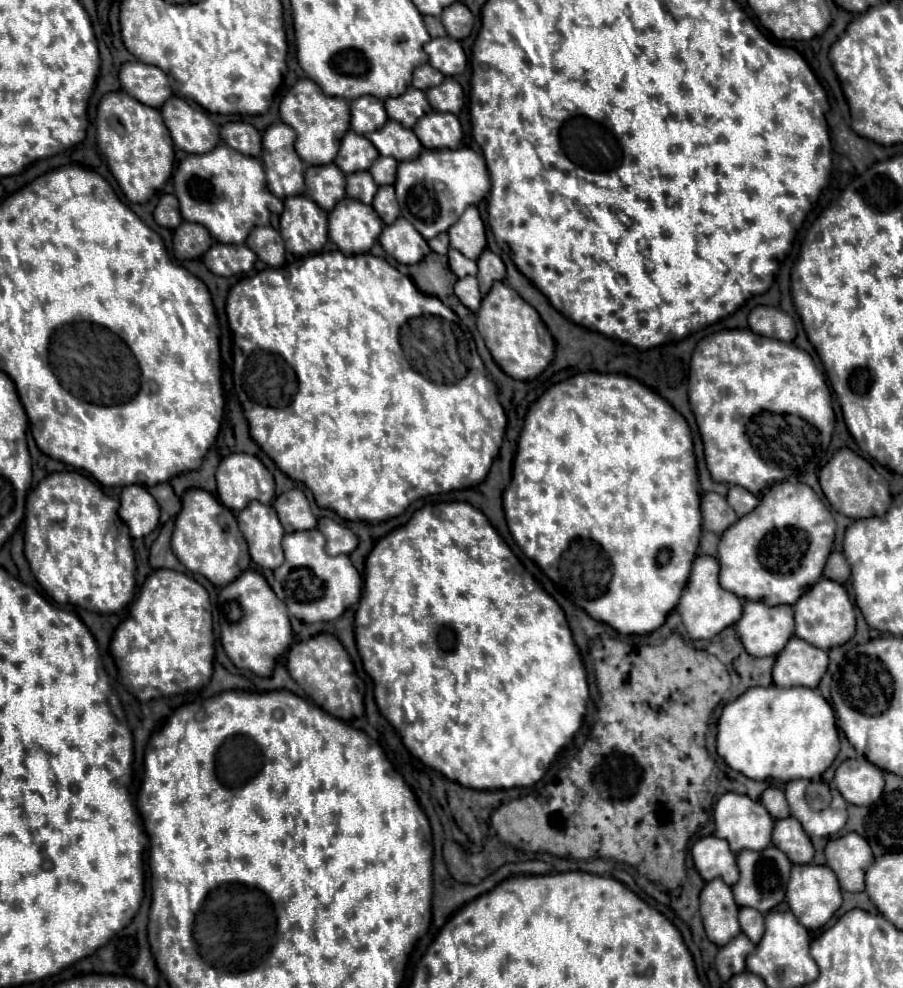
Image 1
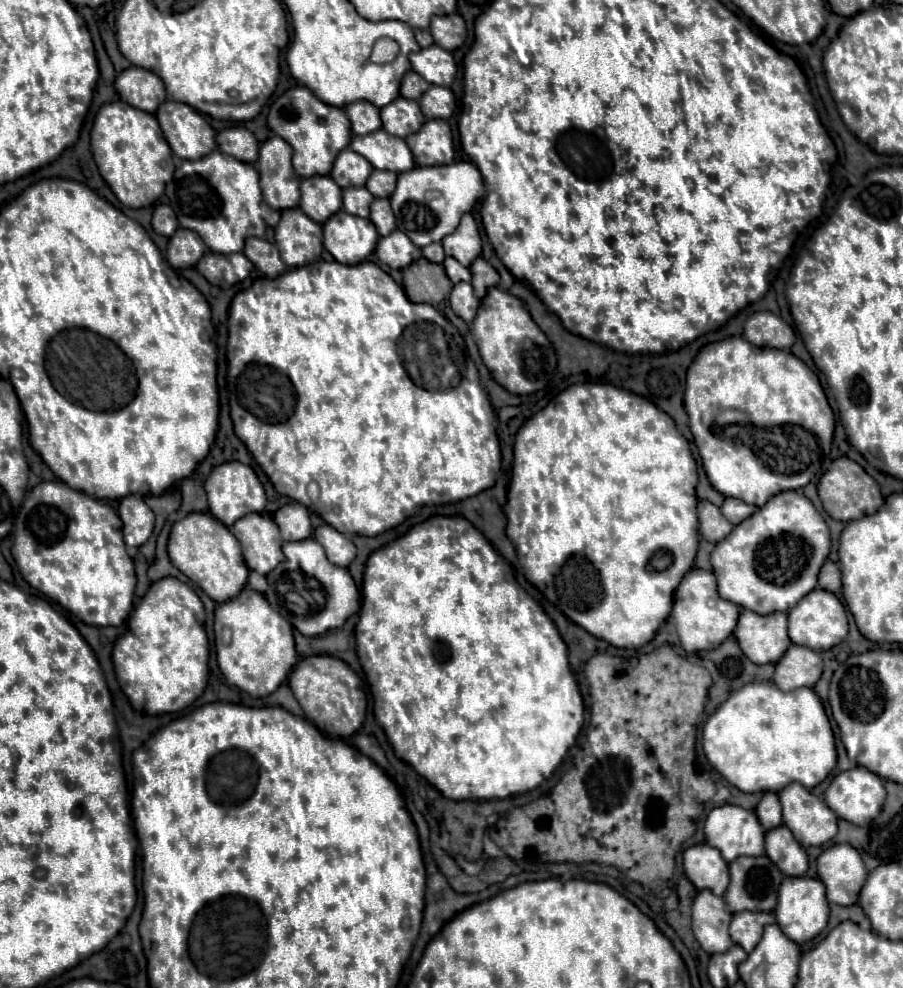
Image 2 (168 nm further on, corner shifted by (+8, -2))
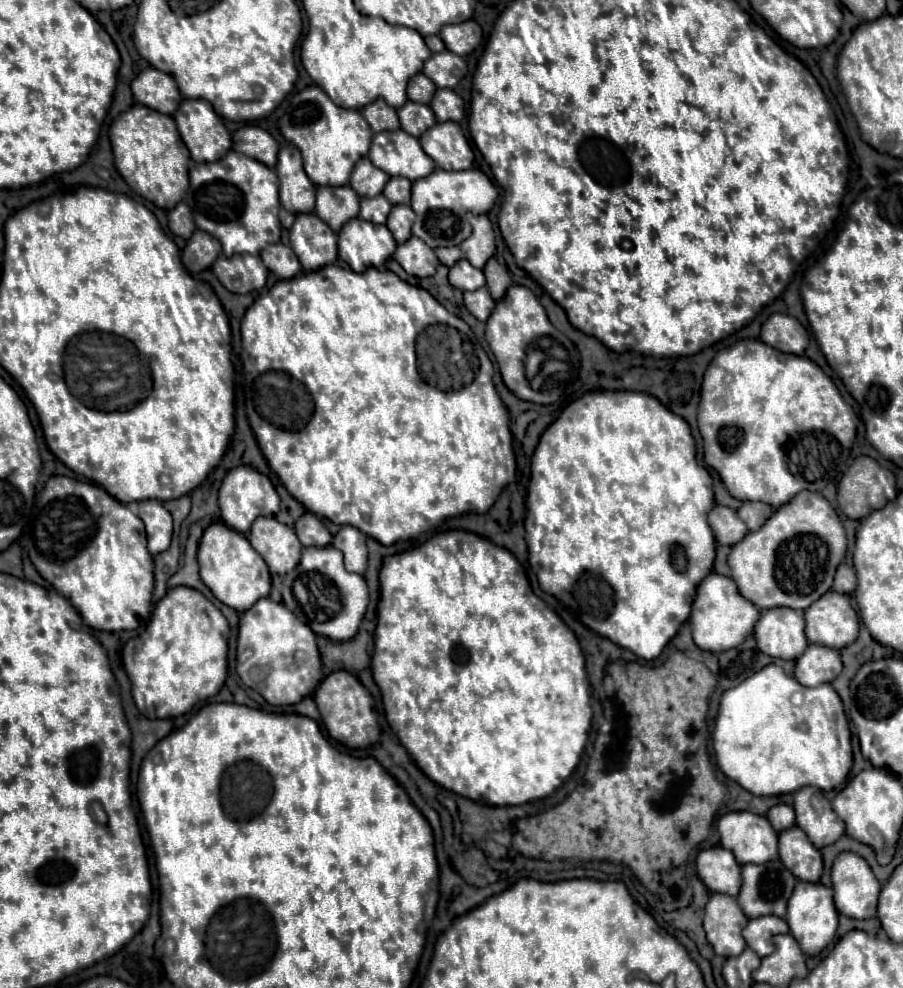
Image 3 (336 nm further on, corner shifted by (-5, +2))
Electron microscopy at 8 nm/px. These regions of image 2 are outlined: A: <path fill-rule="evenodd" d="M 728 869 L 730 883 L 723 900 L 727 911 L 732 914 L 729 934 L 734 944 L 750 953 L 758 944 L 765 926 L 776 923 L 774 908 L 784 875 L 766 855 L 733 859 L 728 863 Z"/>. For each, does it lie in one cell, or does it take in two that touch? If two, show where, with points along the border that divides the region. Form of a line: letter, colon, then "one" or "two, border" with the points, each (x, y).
A: two, border (773, 911), (751, 911), (745, 909), (737, 911), (732, 915)

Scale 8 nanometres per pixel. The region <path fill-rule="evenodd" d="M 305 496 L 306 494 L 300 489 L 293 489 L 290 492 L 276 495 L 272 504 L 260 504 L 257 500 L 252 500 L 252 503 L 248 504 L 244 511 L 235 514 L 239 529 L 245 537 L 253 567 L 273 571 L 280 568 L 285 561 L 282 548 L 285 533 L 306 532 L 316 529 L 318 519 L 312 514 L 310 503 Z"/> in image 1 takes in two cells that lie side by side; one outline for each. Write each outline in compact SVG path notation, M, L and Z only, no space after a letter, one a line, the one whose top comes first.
M300 489L276 495L272 506L278 514L285 533L306 532L316 529L318 519L312 514L306 494Z
M252 500L244 511L235 515L253 567L273 571L280 568L285 561L282 548L285 531L272 504L260 504Z

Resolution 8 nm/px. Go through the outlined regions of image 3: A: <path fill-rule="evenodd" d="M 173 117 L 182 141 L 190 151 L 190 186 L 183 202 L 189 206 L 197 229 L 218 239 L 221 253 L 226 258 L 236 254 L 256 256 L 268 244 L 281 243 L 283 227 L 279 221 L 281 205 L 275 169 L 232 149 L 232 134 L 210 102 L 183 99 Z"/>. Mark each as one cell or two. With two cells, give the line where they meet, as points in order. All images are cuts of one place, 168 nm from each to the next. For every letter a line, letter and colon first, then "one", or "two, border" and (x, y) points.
A: two, border (231, 149), (216, 161), (192, 163)

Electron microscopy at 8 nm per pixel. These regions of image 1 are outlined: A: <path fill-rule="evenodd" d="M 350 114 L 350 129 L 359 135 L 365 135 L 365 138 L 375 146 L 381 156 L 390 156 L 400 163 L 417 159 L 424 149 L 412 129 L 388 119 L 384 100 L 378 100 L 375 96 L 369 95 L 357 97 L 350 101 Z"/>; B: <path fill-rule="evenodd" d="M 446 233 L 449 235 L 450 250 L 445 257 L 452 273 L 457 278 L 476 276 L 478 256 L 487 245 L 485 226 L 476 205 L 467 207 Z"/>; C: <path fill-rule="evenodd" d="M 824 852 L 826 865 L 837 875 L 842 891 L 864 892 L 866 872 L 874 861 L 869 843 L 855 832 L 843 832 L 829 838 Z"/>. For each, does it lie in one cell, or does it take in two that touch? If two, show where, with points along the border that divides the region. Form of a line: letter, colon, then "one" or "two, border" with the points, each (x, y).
A: two, border (388, 119), (382, 127), (365, 135)
B: two, border (450, 248), (453, 247), (466, 257), (476, 261)
C: one

